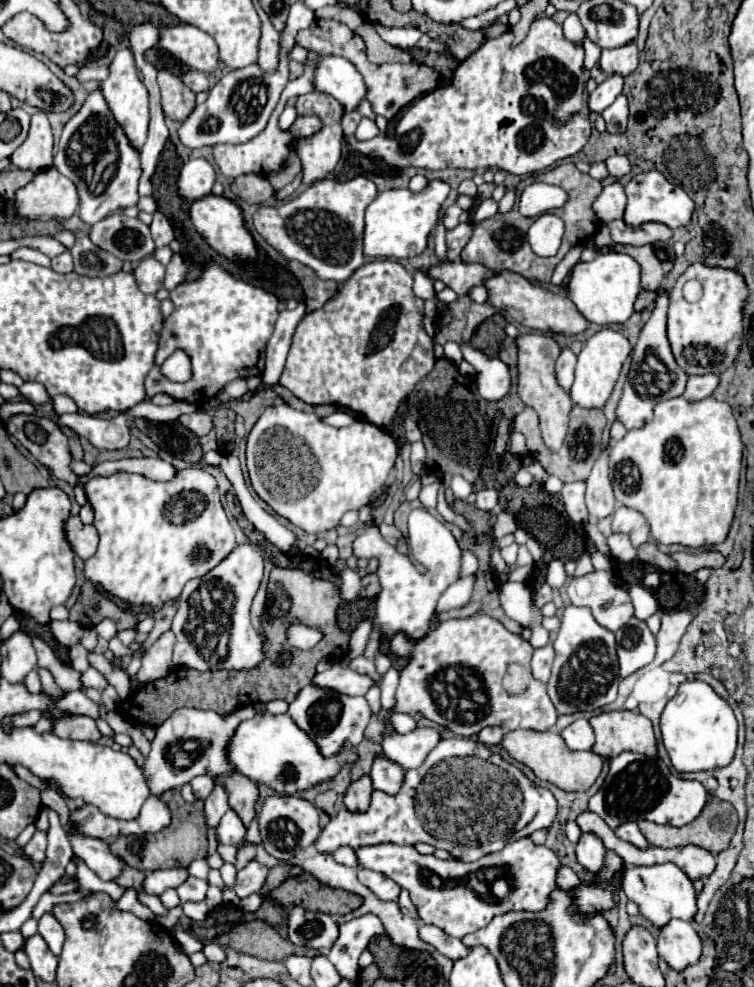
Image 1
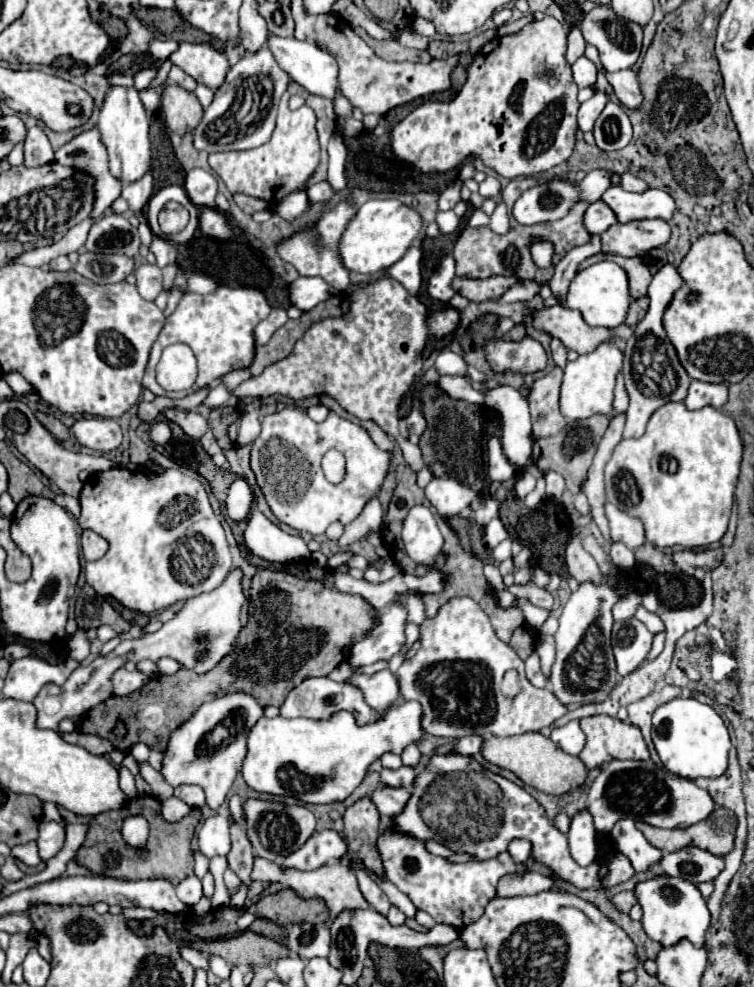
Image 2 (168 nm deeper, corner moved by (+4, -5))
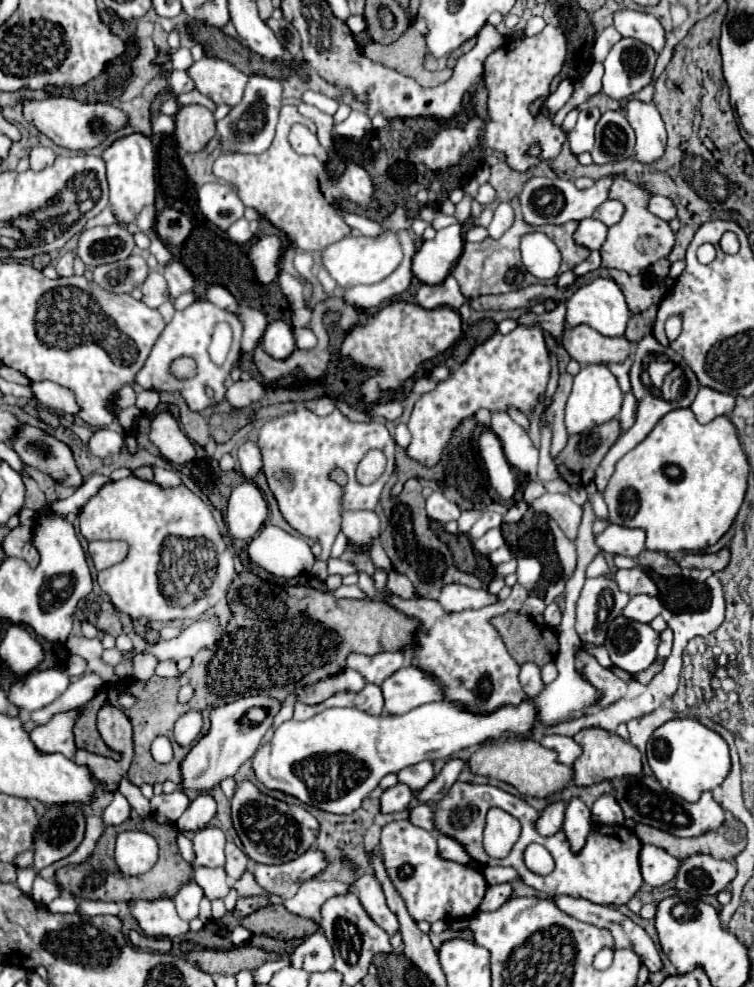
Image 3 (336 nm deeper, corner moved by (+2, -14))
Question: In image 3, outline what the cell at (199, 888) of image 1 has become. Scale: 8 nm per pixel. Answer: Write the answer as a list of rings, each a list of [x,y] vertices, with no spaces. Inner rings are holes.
[[[195,882],[185,884],[185,886],[177,892],[177,896],[173,898],[179,916],[181,916],[183,920],[187,920],[187,922],[193,920],[193,918],[199,914],[199,902],[201,902],[201,898],[203,898],[203,888],[201,888],[199,884],[195,884]]]

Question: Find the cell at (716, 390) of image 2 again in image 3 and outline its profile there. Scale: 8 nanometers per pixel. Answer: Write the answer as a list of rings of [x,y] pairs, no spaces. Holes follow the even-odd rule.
[[[705,386],[699,388],[697,398],[691,404],[691,410],[693,410],[695,418],[701,424],[707,424],[717,416],[727,416],[727,414],[731,414],[733,408],[735,408],[735,398],[733,396],[715,392],[713,388],[705,388]]]

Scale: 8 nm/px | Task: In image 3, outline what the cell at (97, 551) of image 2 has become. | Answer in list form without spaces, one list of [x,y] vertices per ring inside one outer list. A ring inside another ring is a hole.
[[[95,540],[89,542],[89,556],[97,570],[105,570],[115,566],[127,556],[127,544],[113,540]]]

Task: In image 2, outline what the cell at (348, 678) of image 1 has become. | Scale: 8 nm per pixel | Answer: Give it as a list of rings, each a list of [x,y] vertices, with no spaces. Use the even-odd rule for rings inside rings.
[[[389,669],[377,671],[373,675],[353,675],[349,683],[357,683],[357,687],[365,691],[365,701],[369,703],[369,707],[379,713],[391,709],[401,699],[399,679]]]

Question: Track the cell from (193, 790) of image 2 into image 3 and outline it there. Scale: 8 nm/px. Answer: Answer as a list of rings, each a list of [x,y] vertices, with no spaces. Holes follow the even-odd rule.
[[[175,790],[173,794],[161,794],[151,798],[151,812],[157,822],[175,824],[177,818],[191,806],[191,798],[183,790]]]

